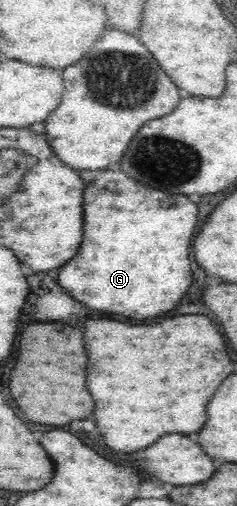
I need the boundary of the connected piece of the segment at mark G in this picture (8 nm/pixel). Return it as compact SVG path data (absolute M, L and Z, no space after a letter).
M104 169L102 178L88 184L84 192L84 240L80 252L60 268L60 286L92 310L148 320L170 312L192 284L190 244L198 222L198 208L186 196L166 194L144 186L124 172Z

